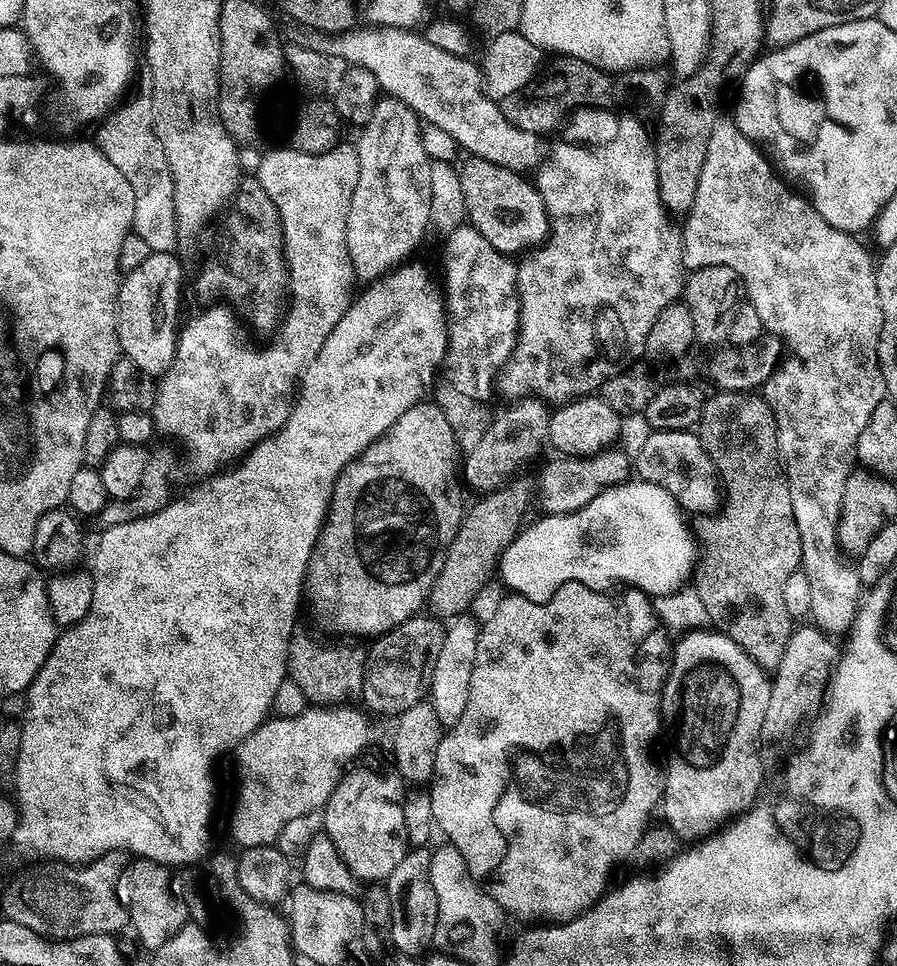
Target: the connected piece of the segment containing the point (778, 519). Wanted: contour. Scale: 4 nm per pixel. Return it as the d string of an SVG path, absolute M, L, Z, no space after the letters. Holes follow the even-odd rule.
M716 390L713 393L713 396L709 395L705 399L704 409L700 415L698 425L698 435L702 446L706 450L706 454L709 455L710 461L716 468L716 474L719 477L719 487L722 489L722 503L715 512L709 515L697 515L691 521L690 528L694 533L695 543L698 545L698 555L694 565L694 586L698 590L698 598L702 598L702 606L706 606L706 614L709 621L715 624L716 620L715 627L723 632L725 636L729 636L739 648L746 650L746 654L750 654L752 661L757 664L760 661L760 656L772 656L772 652L776 652L776 660L782 662L782 654L786 651L786 642L790 642L794 631L794 621L790 614L786 614L786 605L782 594L784 593L785 583L790 579L790 574L794 574L800 568L802 542L798 538L798 522L794 522L794 505L790 503L790 486L788 485L788 479L784 476L784 465L780 463L776 419L770 410L767 400L764 399L759 391L725 392L723 390ZM747 500L754 507L760 508L760 520L731 520L732 508L746 503Z

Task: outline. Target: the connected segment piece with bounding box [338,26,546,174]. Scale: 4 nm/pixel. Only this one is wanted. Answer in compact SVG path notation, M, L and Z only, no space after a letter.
M379 26L353 27L347 32L339 33L340 56L348 66L365 68L378 78L381 89L387 95L398 98L410 106L425 125L433 124L438 130L446 130L450 138L456 140L461 149L468 151L469 157L477 156L486 162L494 162L503 168L509 168L511 172L527 173L528 164L543 165L546 160L546 148L544 152L544 140L526 130L518 130L514 122L506 118L506 114L500 111L500 105L487 95L484 87L484 73L481 65L467 56L454 56L432 46L417 31L405 28L381 28Z

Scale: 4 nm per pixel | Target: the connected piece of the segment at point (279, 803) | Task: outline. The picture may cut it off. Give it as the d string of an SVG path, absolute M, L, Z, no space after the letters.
M308 706L297 716L269 718L234 749L240 789L232 808L232 836L240 843L241 849L275 845L286 822L323 809L340 777L345 775L347 764L367 746L368 735L372 732L368 725L369 713L352 707L356 706Z

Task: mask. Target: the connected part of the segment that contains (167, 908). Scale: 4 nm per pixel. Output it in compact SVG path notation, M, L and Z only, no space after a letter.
M133 859L122 870L116 887L118 902L128 911L131 931L136 931L140 944L147 950L166 946L184 924L189 923L188 907L172 892L172 876L169 869L153 860Z

